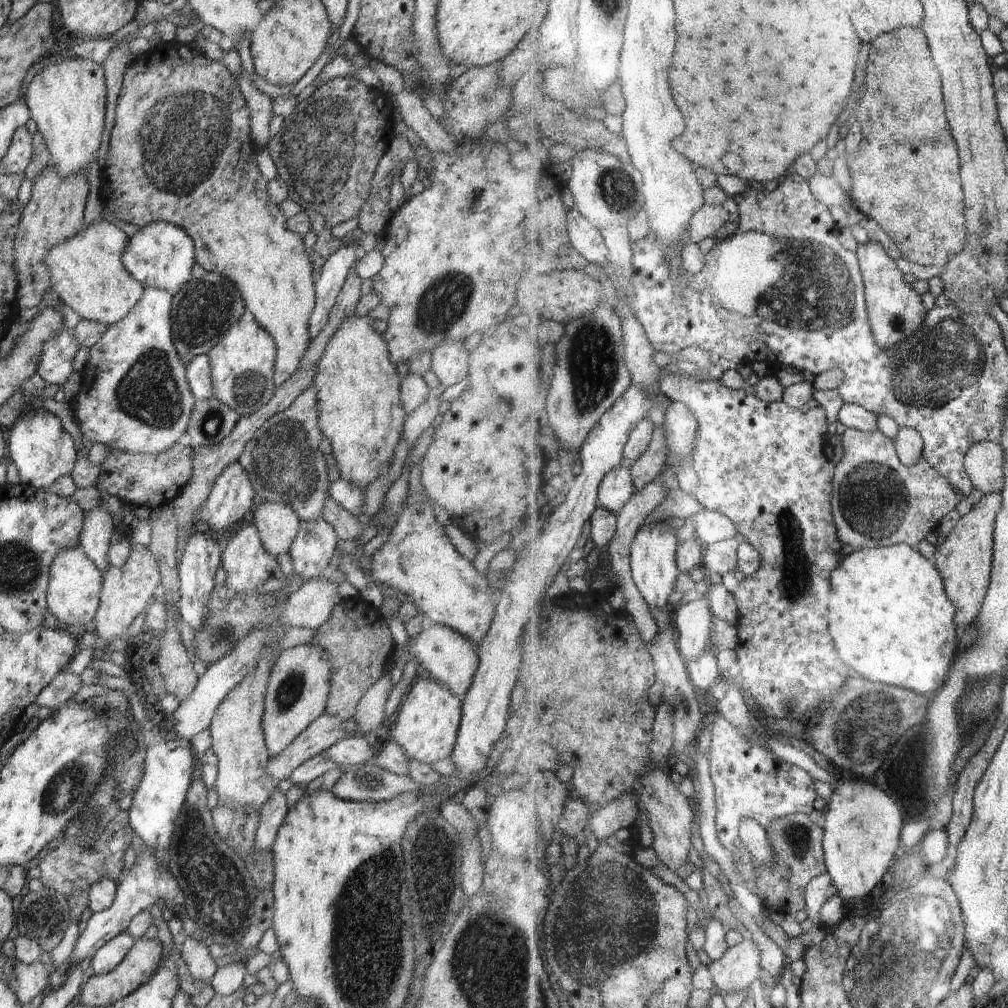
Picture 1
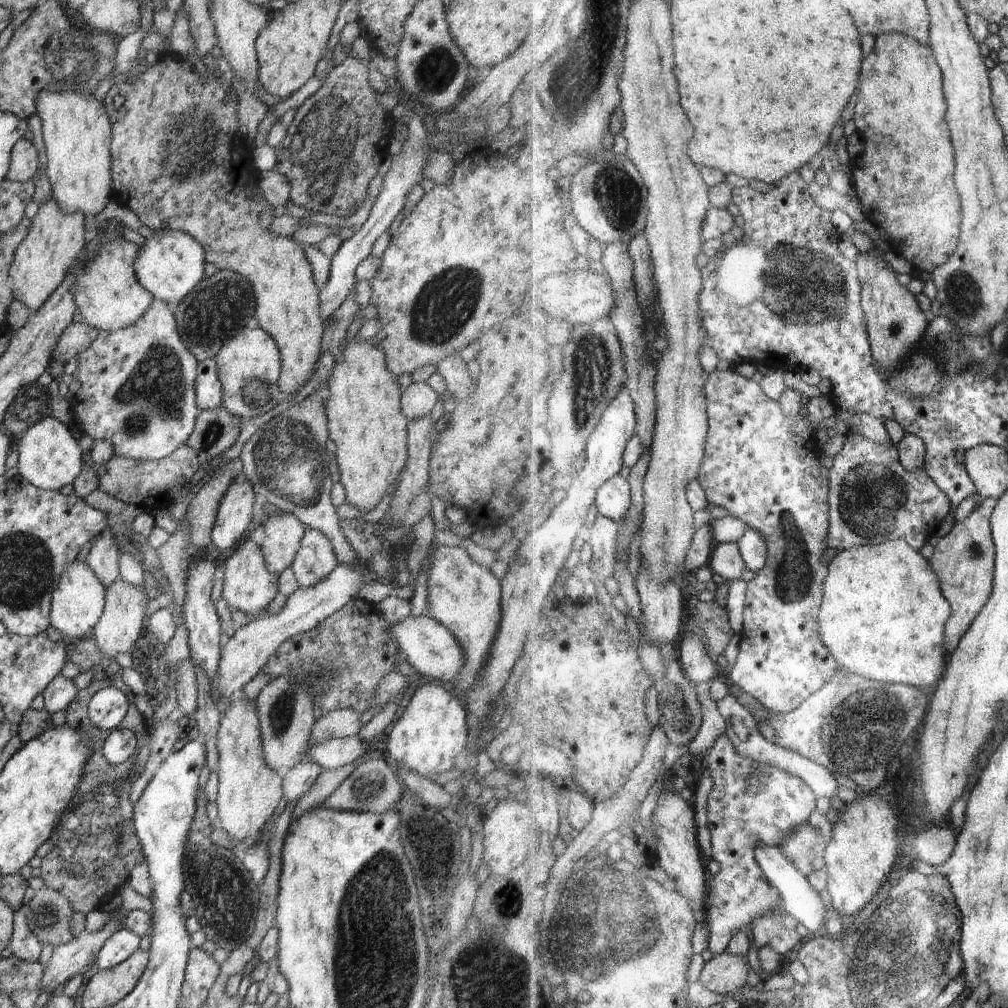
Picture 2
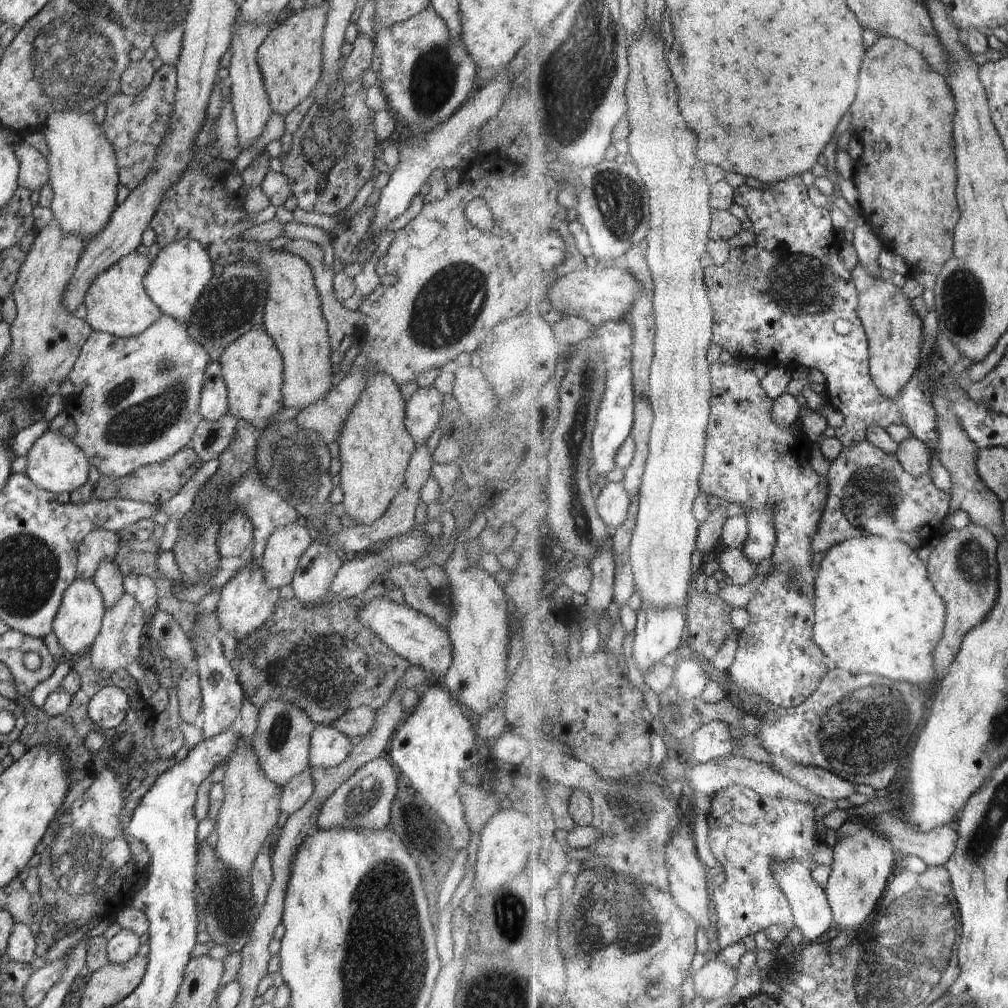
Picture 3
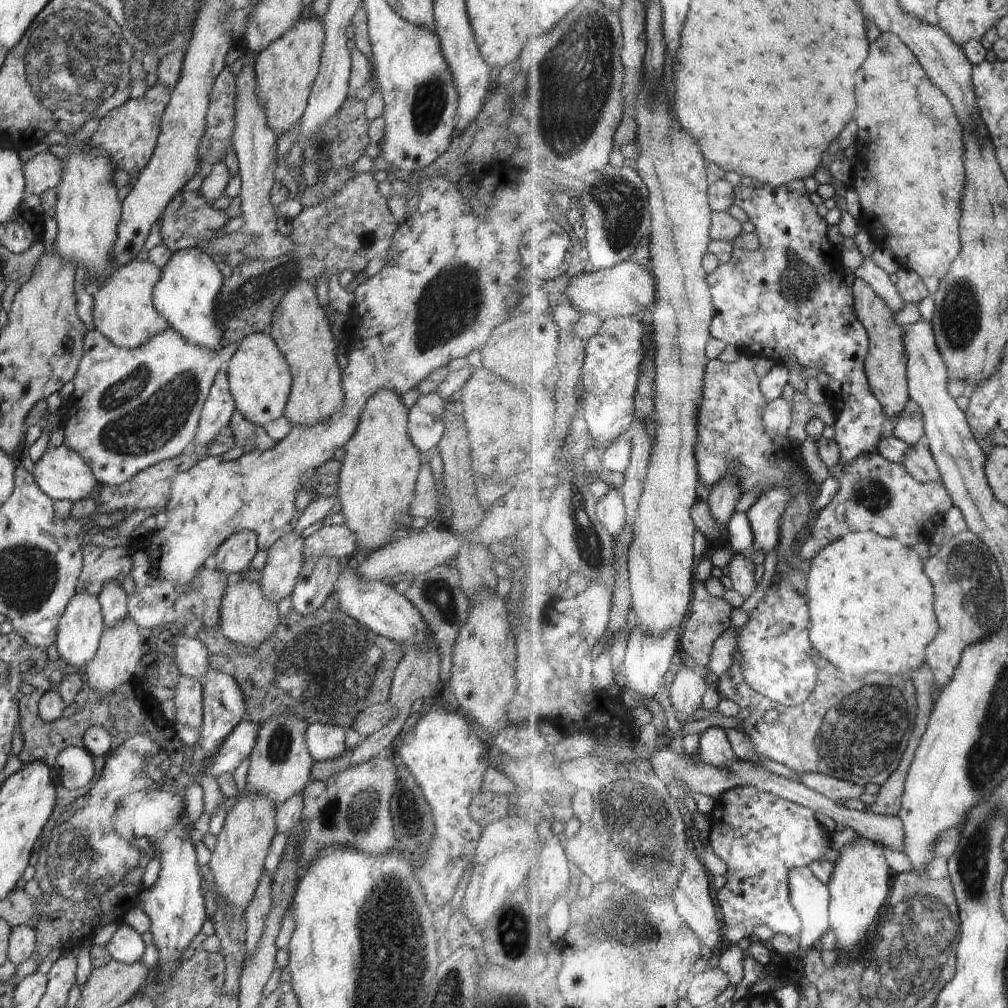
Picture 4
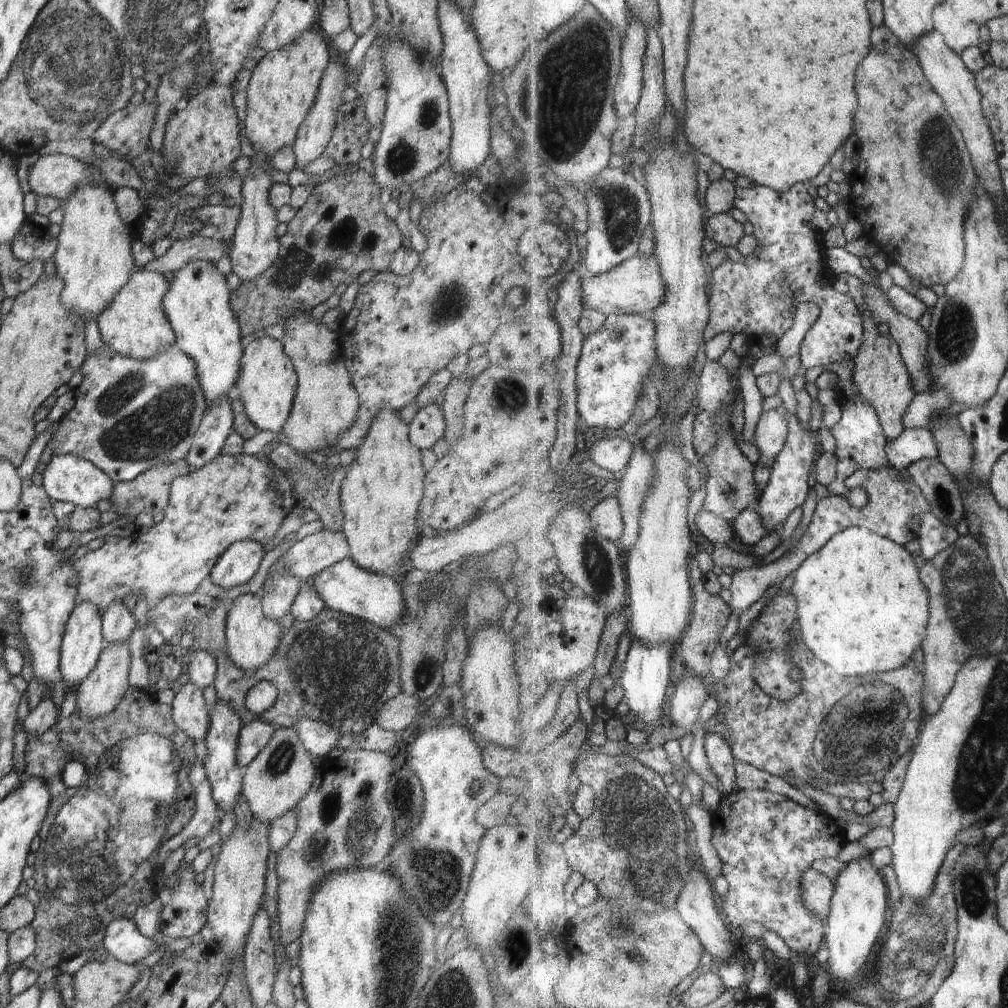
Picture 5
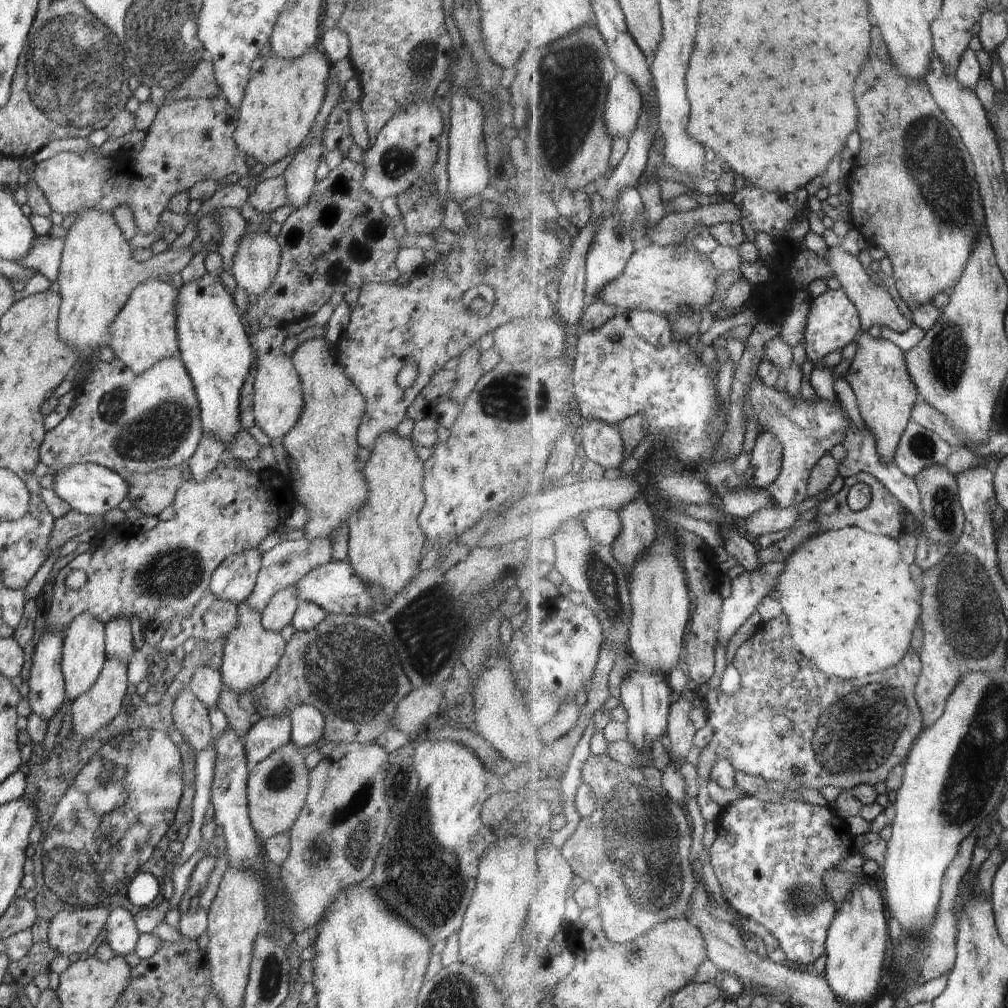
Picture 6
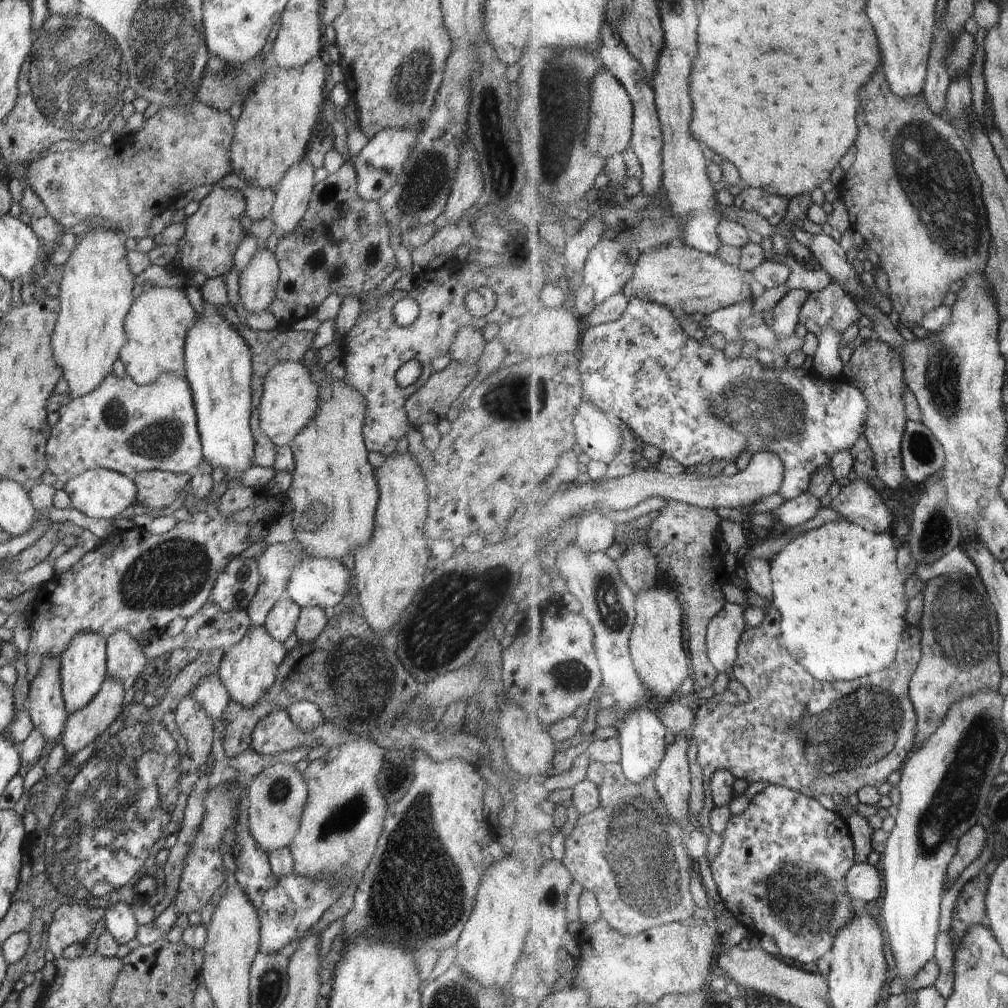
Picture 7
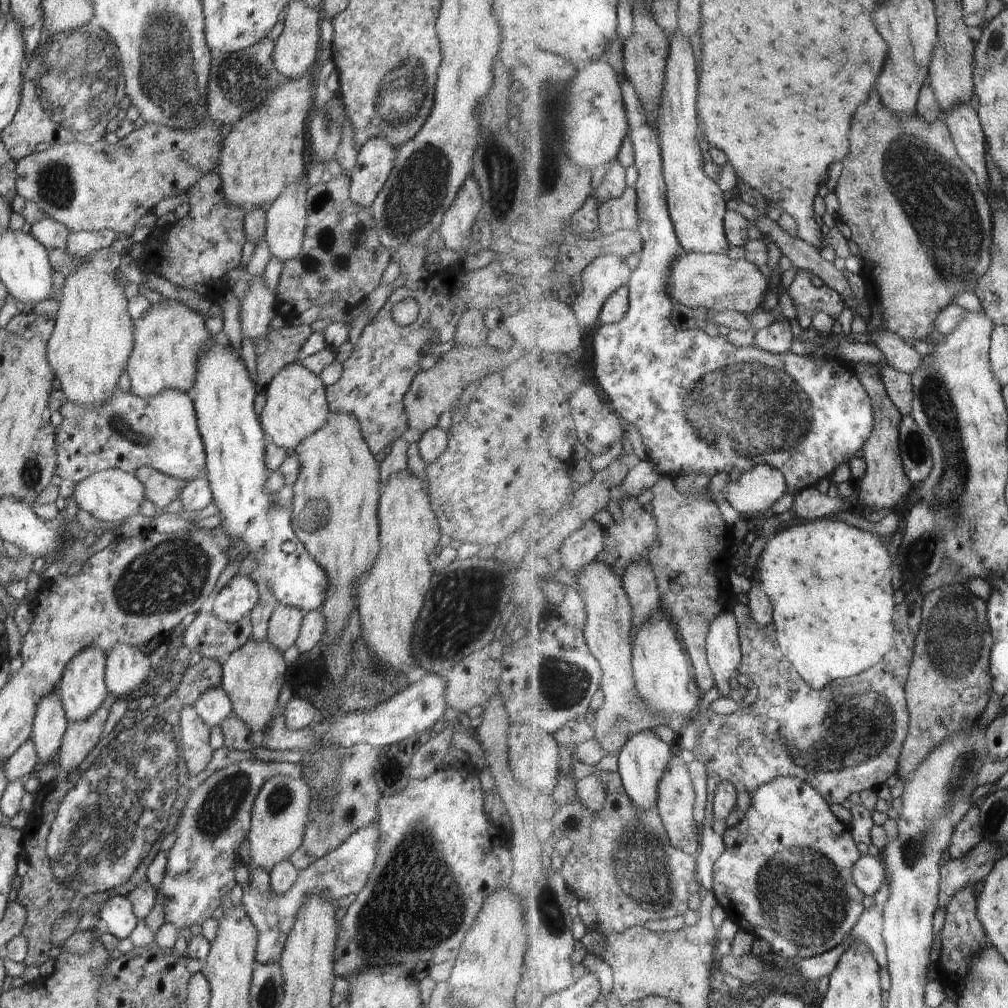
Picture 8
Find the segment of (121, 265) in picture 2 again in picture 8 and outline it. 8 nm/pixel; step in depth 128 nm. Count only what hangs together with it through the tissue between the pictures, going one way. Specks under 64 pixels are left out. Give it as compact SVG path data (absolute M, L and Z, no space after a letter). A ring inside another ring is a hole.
M162 298L159 303L152 303L144 316L133 321L133 331L134 346L125 366L130 378L130 391L145 399L166 389L178 389L186 394L191 394L195 379L197 354L202 347L205 347L210 338L202 316L184 303Z

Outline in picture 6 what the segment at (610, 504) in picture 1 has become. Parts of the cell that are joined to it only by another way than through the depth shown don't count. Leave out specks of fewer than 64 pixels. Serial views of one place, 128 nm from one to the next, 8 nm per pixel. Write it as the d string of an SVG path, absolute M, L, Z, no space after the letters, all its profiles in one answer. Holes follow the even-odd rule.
M612 507L594 509L587 515L585 523L588 532L607 545L613 545L623 531L620 511Z

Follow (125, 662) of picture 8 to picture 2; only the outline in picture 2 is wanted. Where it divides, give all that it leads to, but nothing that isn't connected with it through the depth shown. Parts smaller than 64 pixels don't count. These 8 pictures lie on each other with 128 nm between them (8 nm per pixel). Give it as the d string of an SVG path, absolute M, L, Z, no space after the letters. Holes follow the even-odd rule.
M110 530L102 531L94 540L86 563L104 588L108 588L121 577L119 556L120 551L115 536L111 534Z

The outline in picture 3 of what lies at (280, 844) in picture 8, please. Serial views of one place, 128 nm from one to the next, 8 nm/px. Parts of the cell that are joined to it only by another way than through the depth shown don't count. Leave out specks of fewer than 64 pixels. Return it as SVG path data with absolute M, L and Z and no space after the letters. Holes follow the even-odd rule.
M280 699L266 701L258 712L255 733L251 738L251 747L256 753L260 768L265 775L282 788L286 781L300 774L309 764L309 744L313 730L318 726L295 704Z

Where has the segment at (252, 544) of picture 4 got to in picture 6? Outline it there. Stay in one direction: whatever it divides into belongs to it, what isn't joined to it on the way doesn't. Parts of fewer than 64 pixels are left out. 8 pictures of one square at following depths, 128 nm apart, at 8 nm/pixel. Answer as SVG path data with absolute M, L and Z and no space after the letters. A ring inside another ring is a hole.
M258 548L227 556L212 573L208 592L236 605L247 601L257 581L261 556Z

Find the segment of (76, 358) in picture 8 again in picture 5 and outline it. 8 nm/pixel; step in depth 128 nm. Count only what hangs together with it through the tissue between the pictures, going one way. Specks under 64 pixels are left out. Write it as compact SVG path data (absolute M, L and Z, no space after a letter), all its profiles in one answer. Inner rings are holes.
M82 183L60 206L63 220L53 262L57 275L64 281L61 303L67 311L76 311L84 320L90 314L97 318L126 284L130 273L140 269L134 264L128 228L118 215L113 196L111 187ZM194 235L183 241L174 241L171 248L160 258L154 259L144 269L159 273L175 273L187 262L208 261L215 264L222 256L231 252L231 246L222 238Z

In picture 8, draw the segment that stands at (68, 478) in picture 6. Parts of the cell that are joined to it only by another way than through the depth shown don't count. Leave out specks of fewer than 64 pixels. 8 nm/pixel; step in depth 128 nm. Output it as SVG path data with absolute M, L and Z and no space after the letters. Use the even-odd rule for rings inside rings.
M106 469L78 481L75 484L73 496L78 508L86 510L98 520L113 522L119 526L124 524L121 523L124 518L130 518L139 512L140 504L145 500L145 490L135 474L120 469Z

